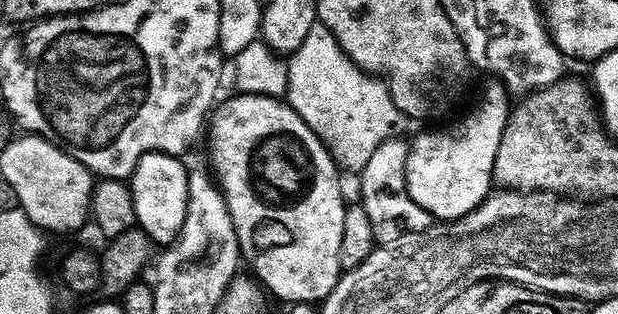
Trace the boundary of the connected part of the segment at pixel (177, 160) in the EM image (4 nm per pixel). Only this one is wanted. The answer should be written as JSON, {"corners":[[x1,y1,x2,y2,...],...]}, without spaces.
{"corners":[[161,151,146,153,132,170,130,186,134,197,134,213,140,230,145,231,152,238,153,244,171,245,182,229,182,221,186,221,186,205,188,204,188,172,184,167,185,160,175,155,167,155]]}

